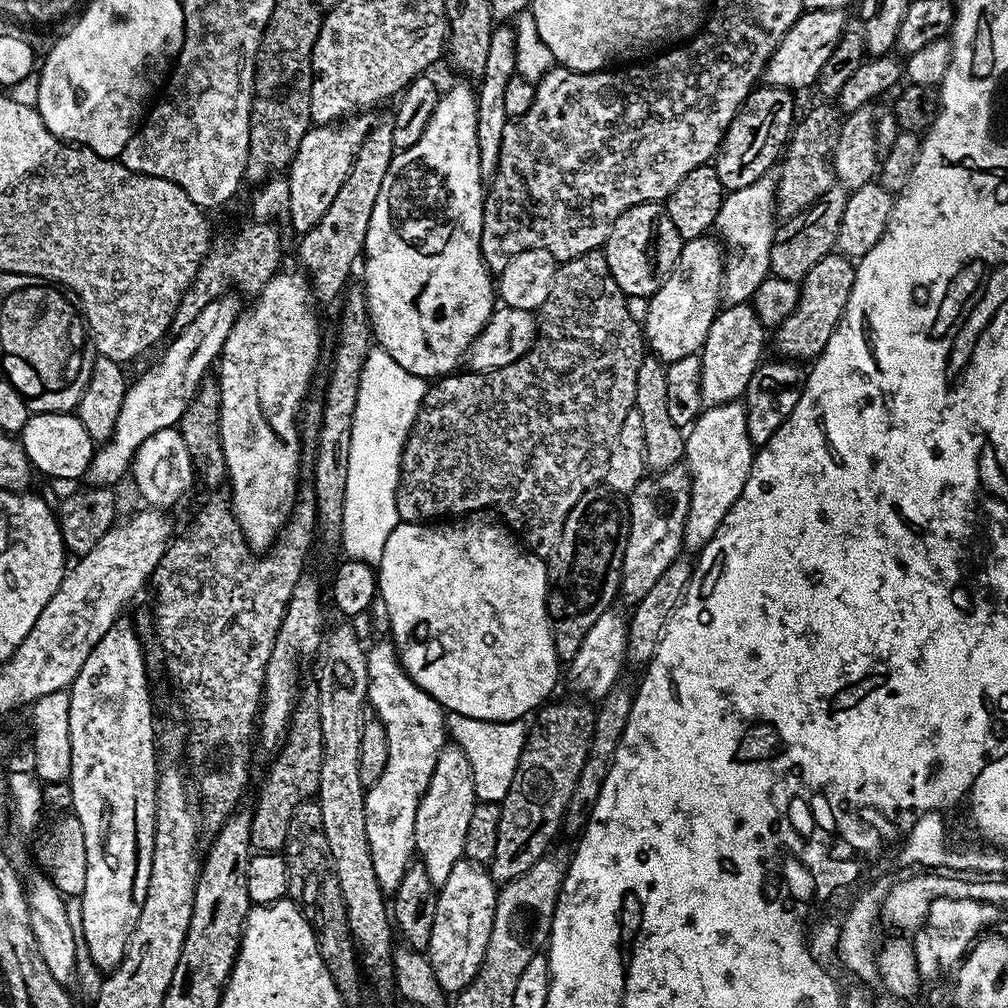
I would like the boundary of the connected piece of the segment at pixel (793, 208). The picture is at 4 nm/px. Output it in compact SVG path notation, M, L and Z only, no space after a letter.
M818 108L810 116L801 115L792 129L792 135L782 153L778 164L780 176L776 180L776 202L774 205L781 217L797 216L809 208L826 190L834 187L834 173L826 157L833 147L834 140L828 136L828 127L832 124L832 112L828 108Z

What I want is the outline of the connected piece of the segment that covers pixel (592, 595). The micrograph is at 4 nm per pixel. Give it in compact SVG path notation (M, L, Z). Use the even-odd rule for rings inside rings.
M597 486L586 490L570 510L562 526L562 538L558 538L556 547L551 553L550 575L548 577L548 623L552 629L552 641L556 659L567 662L578 654L582 638L590 634L590 626L602 618L602 614L613 607L620 591L620 571L622 554L626 550L628 537L628 501L621 493L607 486Z

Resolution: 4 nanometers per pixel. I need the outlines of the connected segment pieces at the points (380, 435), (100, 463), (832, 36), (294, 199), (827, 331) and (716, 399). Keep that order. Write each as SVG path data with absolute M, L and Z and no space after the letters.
M374 346L366 354L364 373L358 386L358 406L354 406L354 438L350 438L350 470L346 473L346 510L342 530L343 555L379 565L386 538L395 530L396 487L400 481L400 459L404 443L416 421L426 391L425 377L402 370L390 354Z
M227 292L211 300L189 326L177 333L161 356L146 372L129 383L126 398L114 426L114 434L94 451L84 478L91 487L113 487L131 467L133 454L138 446L158 430L175 427L196 396L196 392L207 377L207 370L219 359L226 338L242 311L241 297Z
M814 8L801 12L782 42L778 42L774 54L770 54L768 65L764 67L763 83L773 88L811 89L820 77L822 66L826 66L826 58L830 58L834 46L838 46L845 19L845 13L839 8Z
M357 114L339 122L313 126L302 138L286 172L289 182L289 210L286 219L292 223L296 234L303 234L318 226L322 214L330 210L330 202L334 202L338 190L342 190L342 182L346 182L346 174L350 174L350 166L373 126L374 120L370 117L368 114Z
M829 254L826 258L822 258L822 262L815 264L804 275L804 279L799 281L798 306L794 306L790 316L774 329L776 348L784 355L781 357L792 362L801 362L800 360L808 362L823 352L826 342L830 342L830 334L834 334L842 318L855 277L856 264L847 256L839 254Z
M751 303L730 304L721 307L720 311L716 313L714 322L710 326L710 334L706 334L704 347L698 353L700 357L700 402L704 408L730 404L743 397L754 370L759 368L762 363L760 355L764 352L764 335L766 335L764 323L758 318Z

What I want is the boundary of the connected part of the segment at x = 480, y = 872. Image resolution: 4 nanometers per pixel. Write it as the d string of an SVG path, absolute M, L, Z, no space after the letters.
M467 858L454 862L454 870L446 877L446 882L439 885L436 893L436 909L434 910L434 930L430 930L430 942L426 955L434 970L434 978L438 978L438 986L449 994L461 992L478 974L482 966L482 958L486 954L486 942L490 942L490 930L494 926L494 906L498 885L492 873L485 865Z

